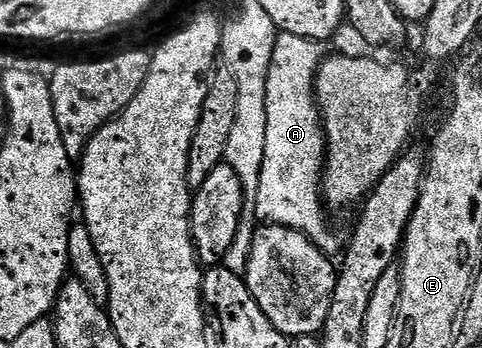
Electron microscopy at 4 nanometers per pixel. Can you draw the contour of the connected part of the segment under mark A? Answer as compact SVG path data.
M282 32L276 40L276 48L272 48L272 64L268 68L268 137L264 143L264 164L260 168L260 188L256 188L252 205L254 217L259 223L299 230L304 236L311 238L325 254L334 256L339 253L340 242L338 246L337 236L326 231L328 210L322 197L326 132L322 128L322 115L318 113L318 99L314 97L314 78L318 75L320 59L323 57L318 46L321 45L315 39Z

